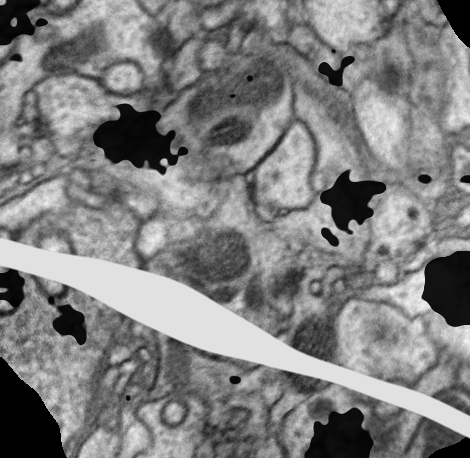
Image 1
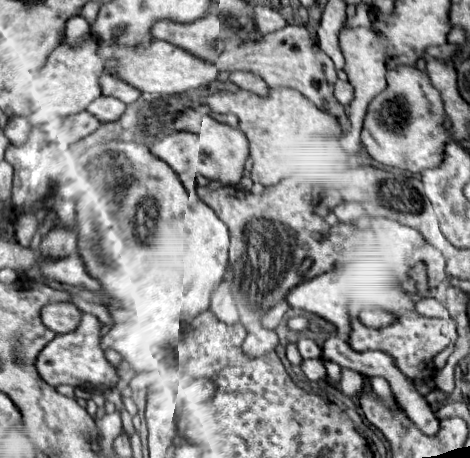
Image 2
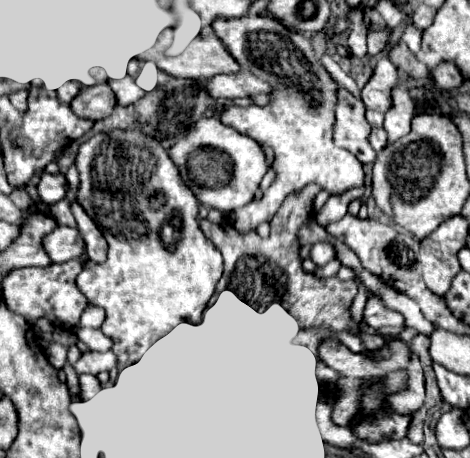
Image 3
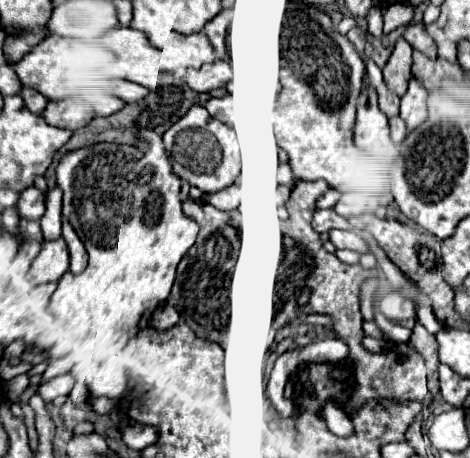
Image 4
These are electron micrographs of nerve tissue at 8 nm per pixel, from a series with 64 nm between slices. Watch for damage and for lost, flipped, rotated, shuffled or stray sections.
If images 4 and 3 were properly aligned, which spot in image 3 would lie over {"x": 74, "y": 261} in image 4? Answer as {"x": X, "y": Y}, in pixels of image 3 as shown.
{"x": 93, "y": 248}

